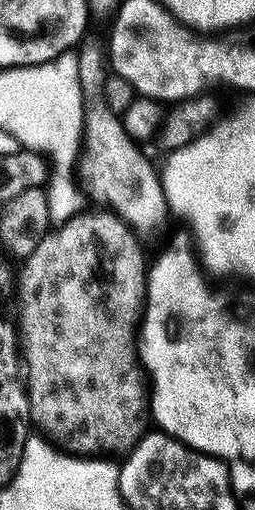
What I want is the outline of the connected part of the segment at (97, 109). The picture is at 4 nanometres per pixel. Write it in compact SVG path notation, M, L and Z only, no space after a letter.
M91 36L84 37L77 46L77 76L81 80L81 88L83 89L83 139L81 141L81 149L77 154L77 170L79 168L79 180L77 180L78 185L82 187L85 191L86 197L90 199L92 203L98 204L100 207L106 208L115 214L123 221L125 224L129 224L131 229L135 231L136 234L140 236L146 236L146 234L151 234L159 225L162 224L163 220L169 216L169 211L167 208L167 201L163 195L163 186L159 183L159 174L157 173L156 167L155 170L151 167L151 162L138 150L140 148L137 145L137 142L127 134L126 128L123 127L120 115L114 114L114 112L109 109L105 104L105 96L103 95L103 82L109 77L109 54L105 49L104 43L103 46L98 42L97 39L91 38Z

